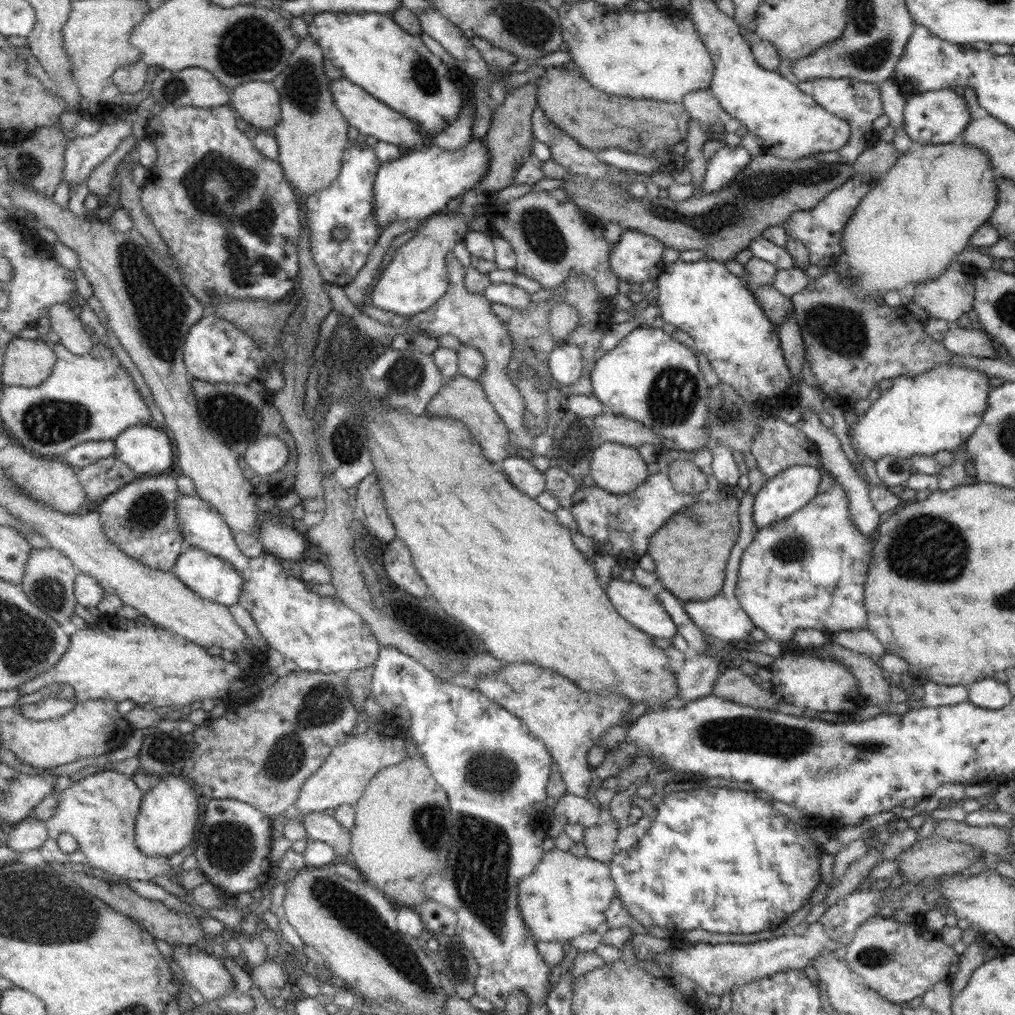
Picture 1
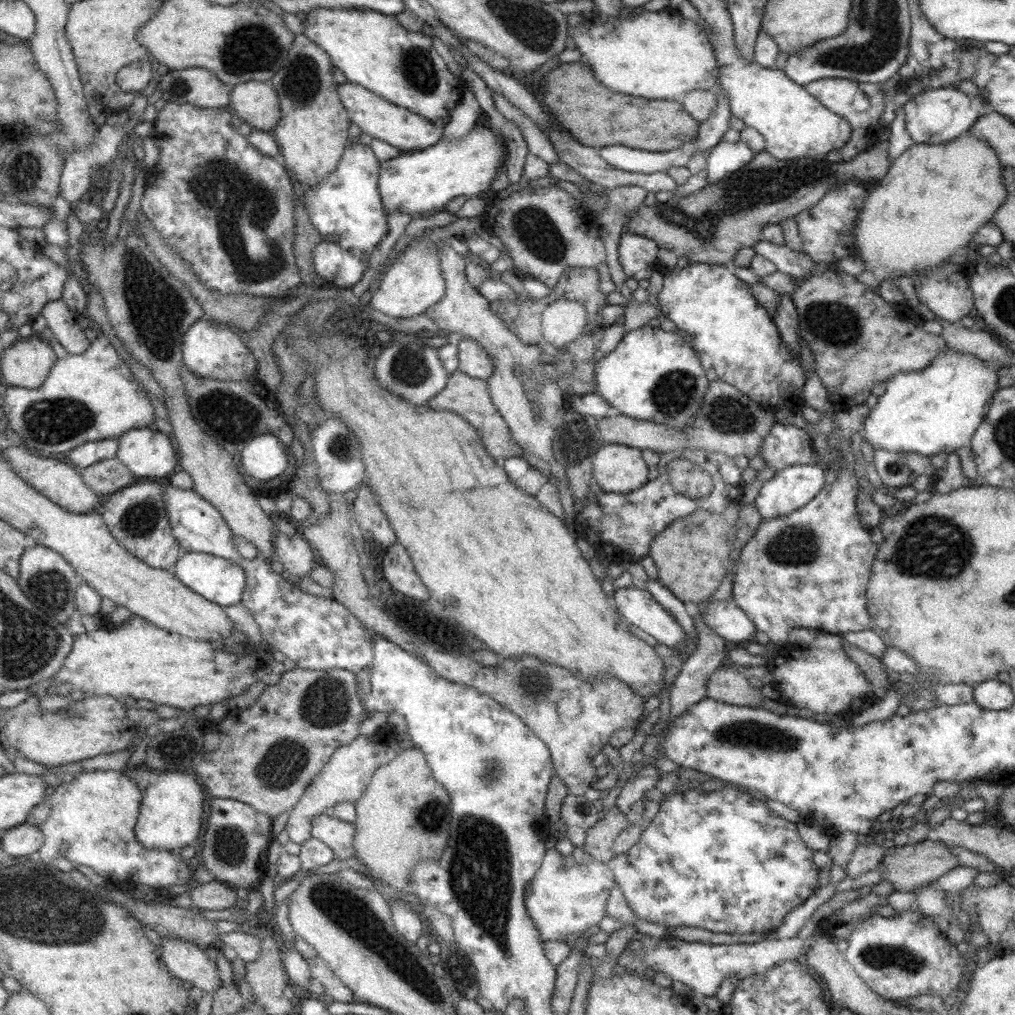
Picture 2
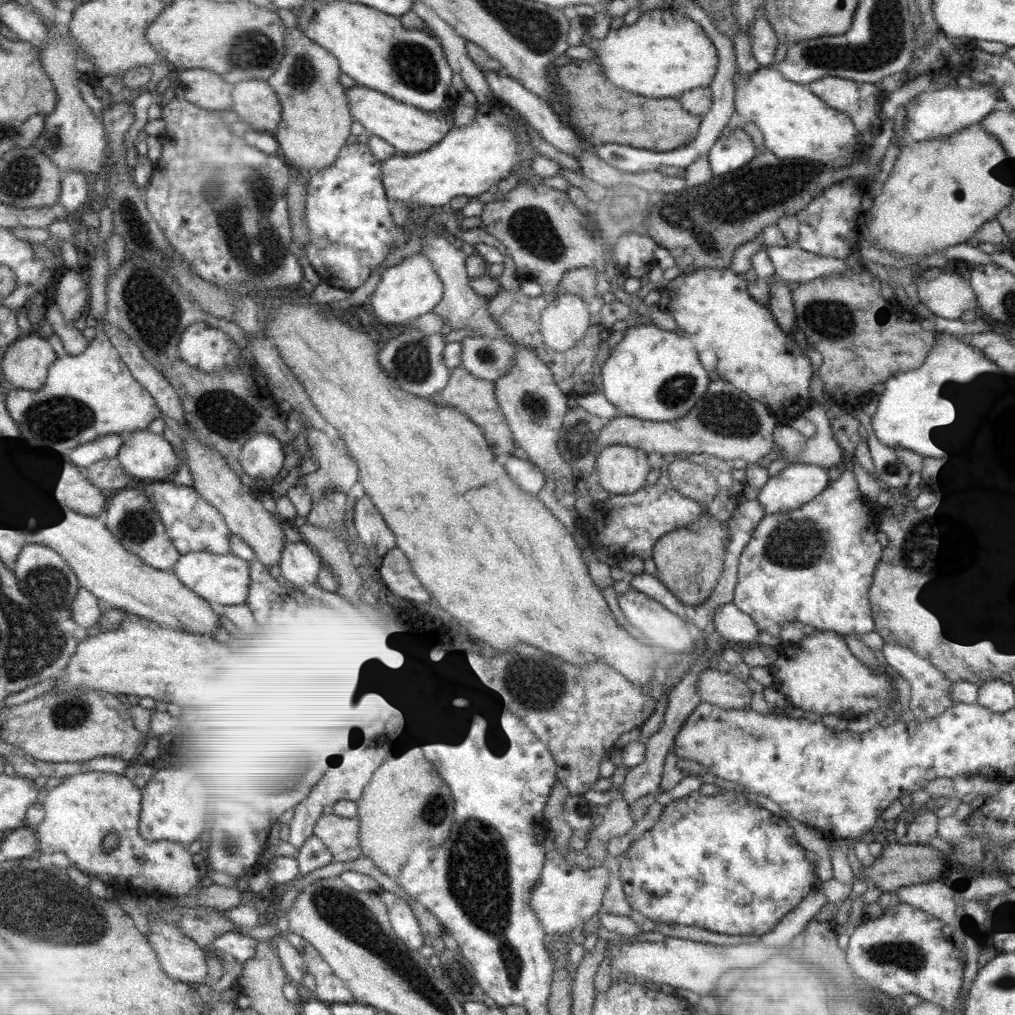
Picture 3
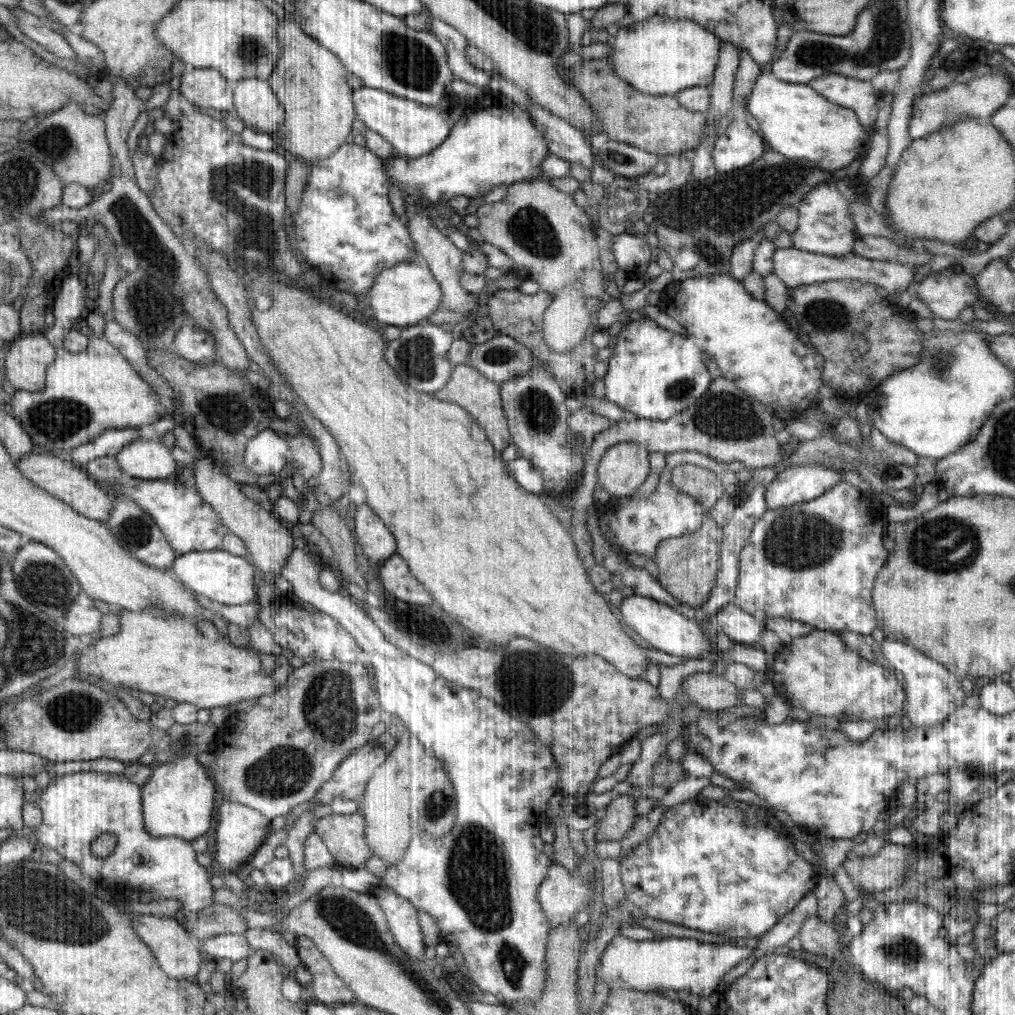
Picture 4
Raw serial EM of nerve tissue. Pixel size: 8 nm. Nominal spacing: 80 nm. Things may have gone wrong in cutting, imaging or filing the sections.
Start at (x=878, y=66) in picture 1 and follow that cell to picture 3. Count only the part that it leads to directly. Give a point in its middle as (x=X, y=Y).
(x=880, y=42)

